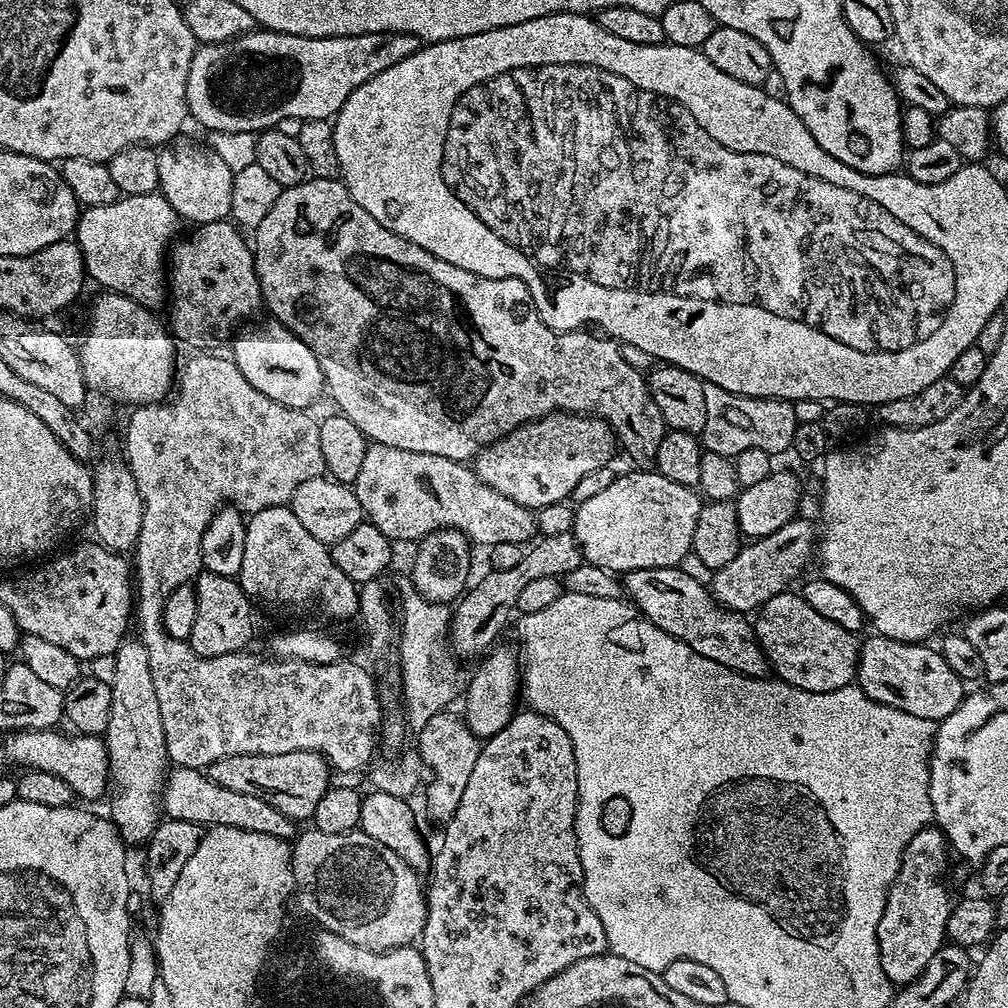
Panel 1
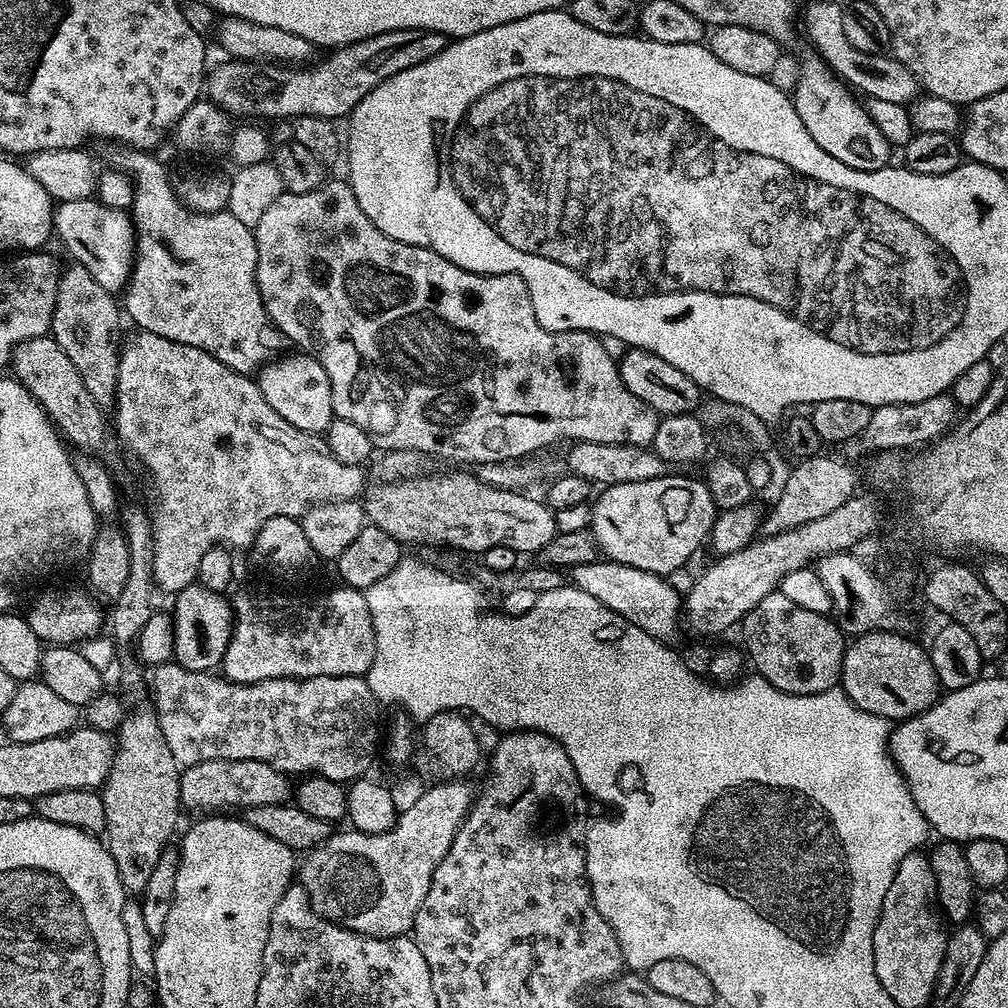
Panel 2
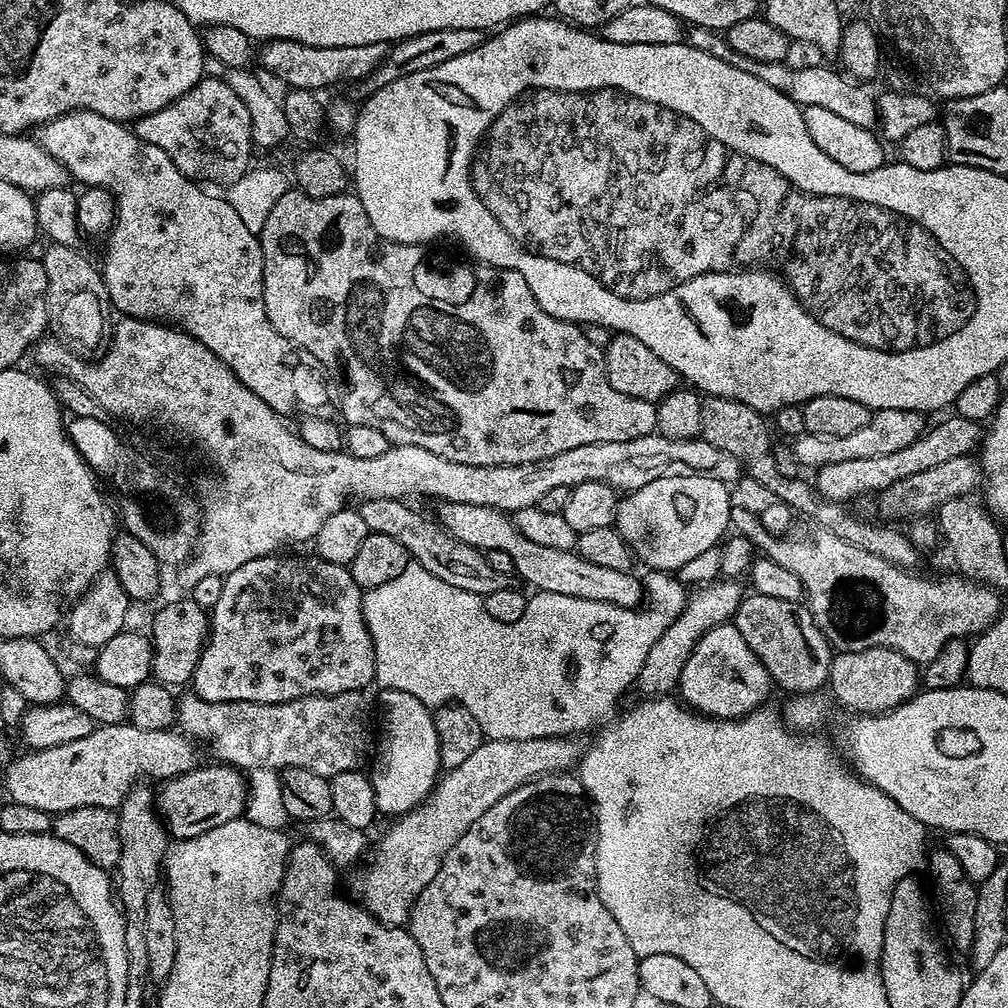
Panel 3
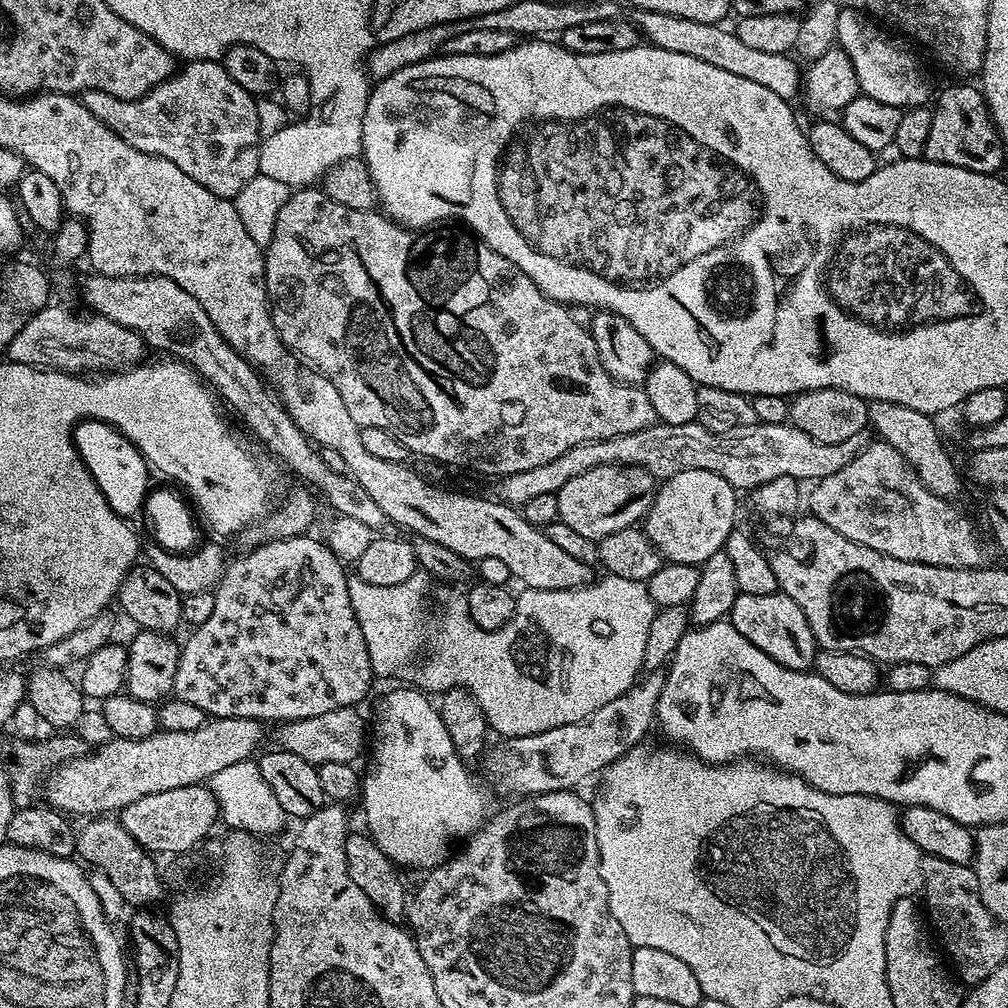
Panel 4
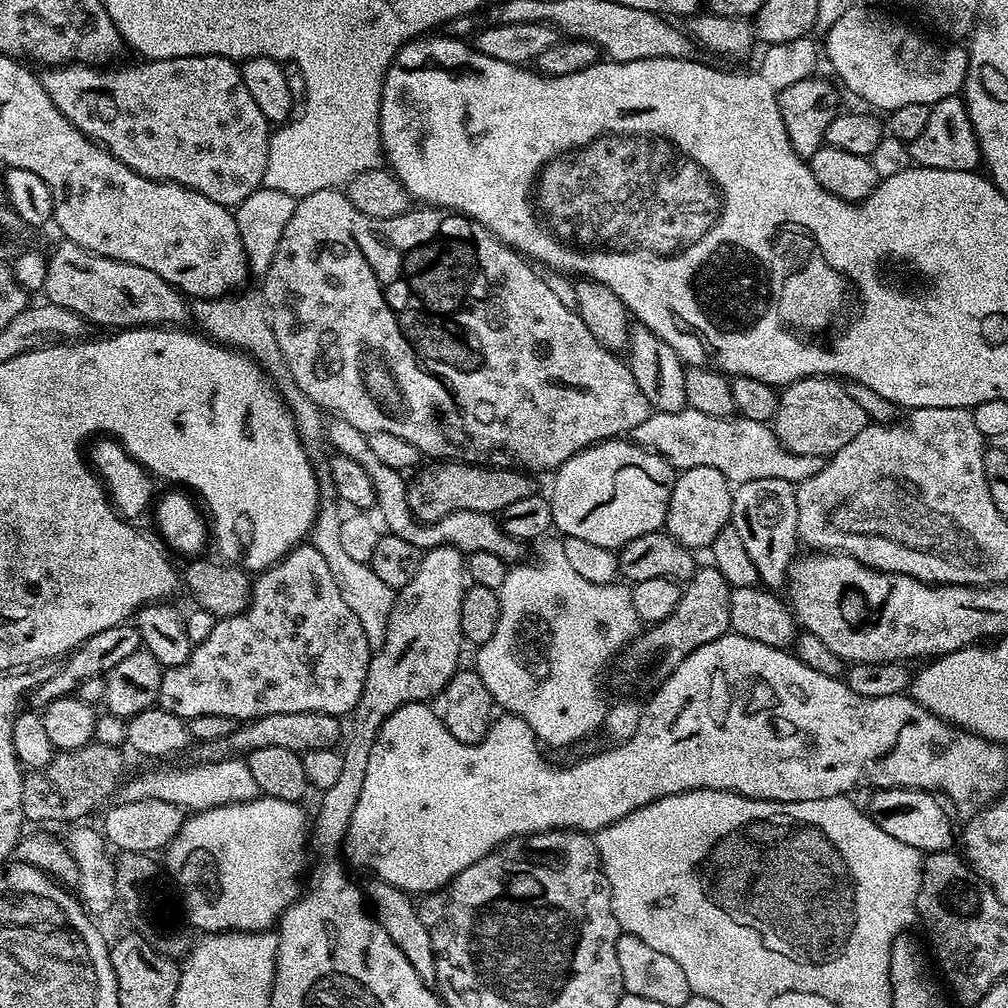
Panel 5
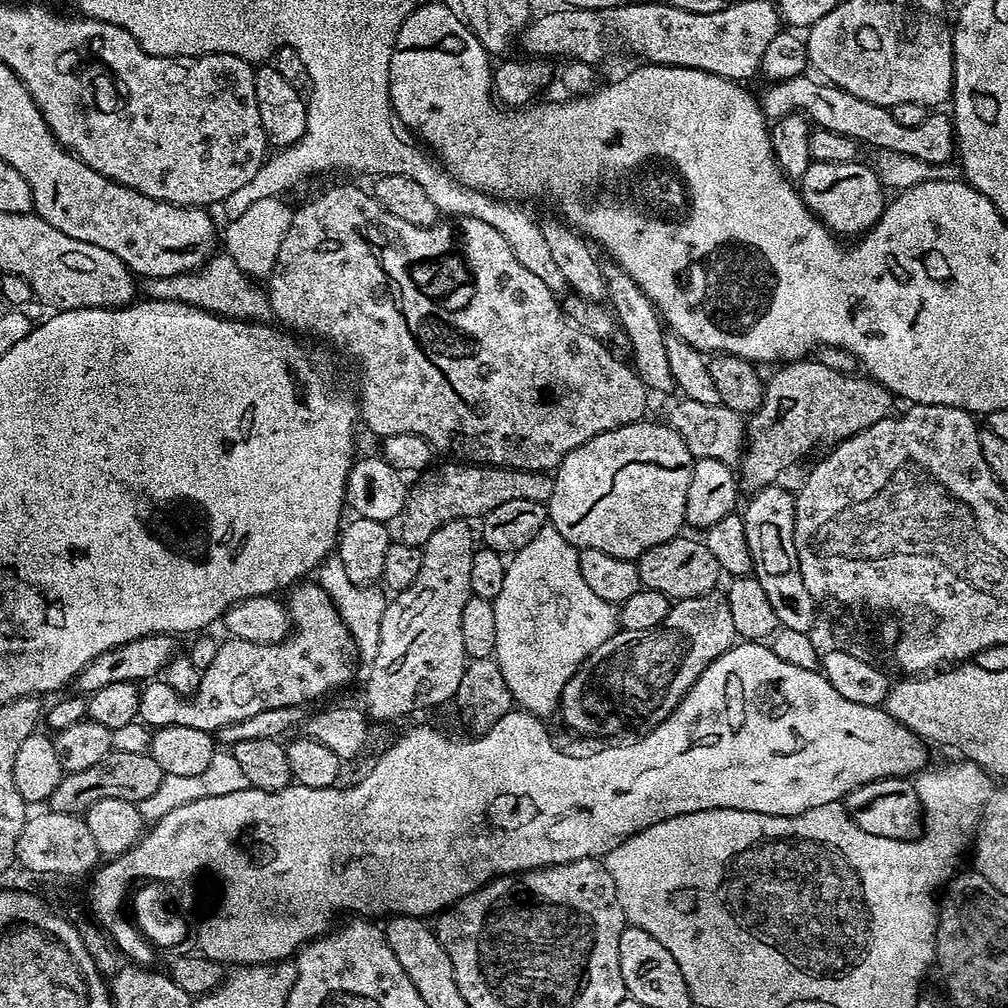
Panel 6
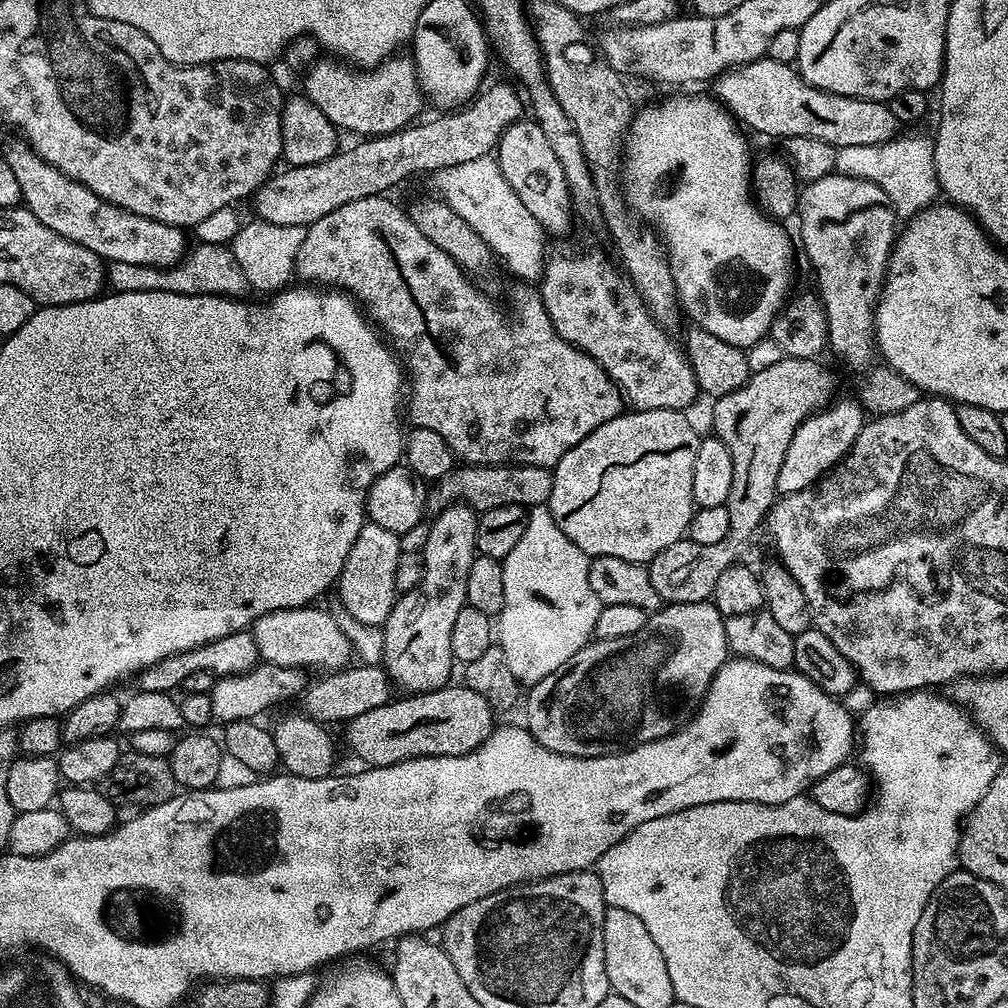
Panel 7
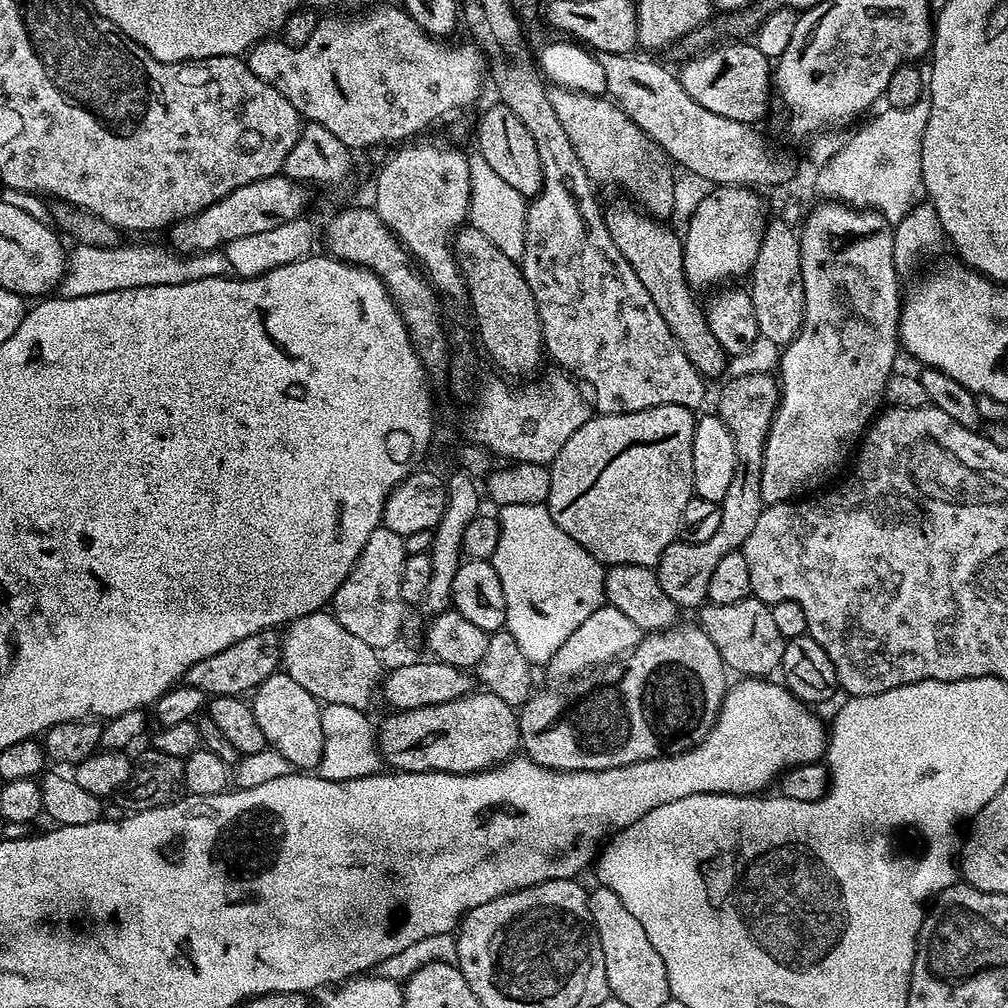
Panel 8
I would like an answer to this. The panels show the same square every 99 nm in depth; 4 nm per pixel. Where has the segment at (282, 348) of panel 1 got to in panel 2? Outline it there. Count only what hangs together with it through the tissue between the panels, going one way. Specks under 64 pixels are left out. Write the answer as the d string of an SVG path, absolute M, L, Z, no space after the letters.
M296 355L300 356L279 357L264 364L259 369L256 381L266 402L269 402L286 422L312 435L319 435L327 431L335 415L329 375L314 356Z

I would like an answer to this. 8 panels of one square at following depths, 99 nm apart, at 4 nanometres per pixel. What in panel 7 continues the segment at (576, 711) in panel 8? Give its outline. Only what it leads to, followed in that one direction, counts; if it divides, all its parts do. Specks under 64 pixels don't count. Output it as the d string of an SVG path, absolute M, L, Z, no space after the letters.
M708 600L665 603L649 615L642 630L629 636L593 639L578 654L570 654L554 674L546 674L527 689L523 727L546 750L567 756L605 756L669 736L700 707L714 674L729 659L724 622L725 617Z

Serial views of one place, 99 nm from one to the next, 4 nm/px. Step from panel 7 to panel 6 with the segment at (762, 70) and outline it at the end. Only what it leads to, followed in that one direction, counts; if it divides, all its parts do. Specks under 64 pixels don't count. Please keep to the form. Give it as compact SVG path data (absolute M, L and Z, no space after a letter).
M795 76L767 85L769 88L765 90L764 96L762 95L762 107L769 121L775 122L789 116L791 112L798 112L801 116L808 117L815 127L825 128L834 134L846 134L846 138L861 145L869 144L880 152L906 154L927 164L947 165L951 156L953 159L956 152L956 134L947 111L932 110L919 126L901 126L894 122L889 109L874 102L866 102L862 98L854 98L854 94L837 88L836 85L821 82L819 79L811 80L810 76Z

